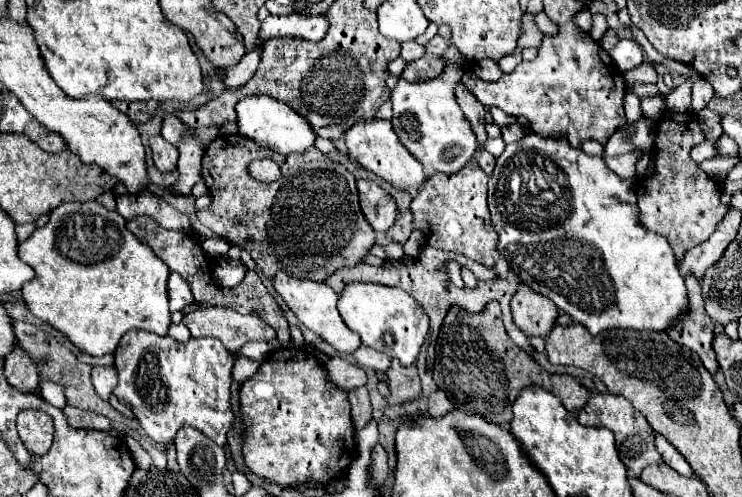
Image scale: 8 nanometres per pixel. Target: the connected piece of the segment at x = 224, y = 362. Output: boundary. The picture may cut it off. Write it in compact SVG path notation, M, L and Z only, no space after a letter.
M132 330L122 336L118 350L114 352L114 366L118 370L118 386L114 390L116 398L130 406L134 416L138 418L140 426L148 434L150 440L158 444L174 442L176 432L184 426L192 426L212 438L218 446L228 444L228 432L234 426L236 414L232 412L230 404L230 386L232 386L232 368L234 356L224 348L224 344L216 338L190 338L188 342L176 342L170 336L156 336L152 332Z

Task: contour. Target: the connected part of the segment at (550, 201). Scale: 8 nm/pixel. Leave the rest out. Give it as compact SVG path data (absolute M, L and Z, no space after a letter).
M530 134L518 142L512 142L504 148L502 156L496 158L496 168L490 176L490 192L488 192L488 206L492 214L492 226L498 234L498 252L508 260L510 268L516 272L520 284L528 284L534 292L550 298L556 308L572 318L572 322L584 324L592 336L600 334L602 330L610 328L628 328L628 330L640 330L640 332L668 332L670 324L684 318L688 314L688 290L684 284L684 278L680 276L676 268L676 258L672 248L668 246L664 236L658 236L654 232L648 232L640 224L638 216L638 204L636 204L636 180L622 180L618 178L604 162L602 156L588 156L580 148L572 148L564 138L544 138L540 134Z

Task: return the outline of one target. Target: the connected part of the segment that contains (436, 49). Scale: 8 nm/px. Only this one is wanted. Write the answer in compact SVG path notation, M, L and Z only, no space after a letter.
M436 36L436 38L434 38L434 40L430 40L424 48L426 48L426 52L430 52L430 54L442 56L442 52L448 48L448 40L444 40L442 36Z

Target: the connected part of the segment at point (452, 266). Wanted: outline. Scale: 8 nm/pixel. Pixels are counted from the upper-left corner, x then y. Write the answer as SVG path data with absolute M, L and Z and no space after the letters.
M451 261L446 268L449 270L449 279L452 284L458 288L463 288L465 285L461 277L461 266L456 261Z

